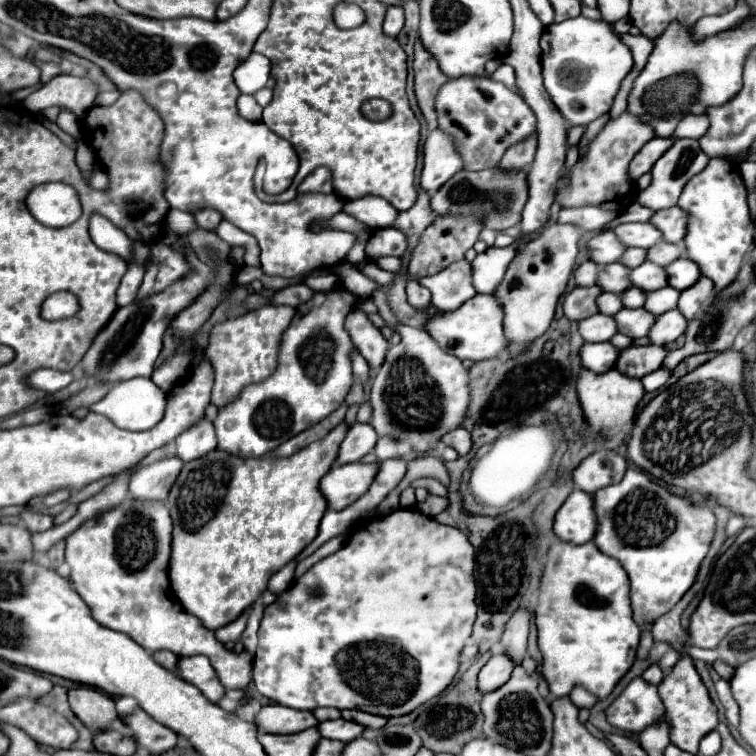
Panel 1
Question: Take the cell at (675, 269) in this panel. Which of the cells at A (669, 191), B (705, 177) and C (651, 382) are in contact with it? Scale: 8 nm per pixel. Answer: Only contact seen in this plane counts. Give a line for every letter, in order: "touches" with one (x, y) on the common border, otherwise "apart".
A: apart
B: touches (696, 263)
C: apart

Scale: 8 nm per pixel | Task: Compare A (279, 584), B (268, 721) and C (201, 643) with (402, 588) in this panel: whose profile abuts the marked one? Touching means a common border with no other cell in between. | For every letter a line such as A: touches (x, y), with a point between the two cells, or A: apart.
A: touches (287, 589)
B: touches (285, 705)
C: touches (252, 669)

